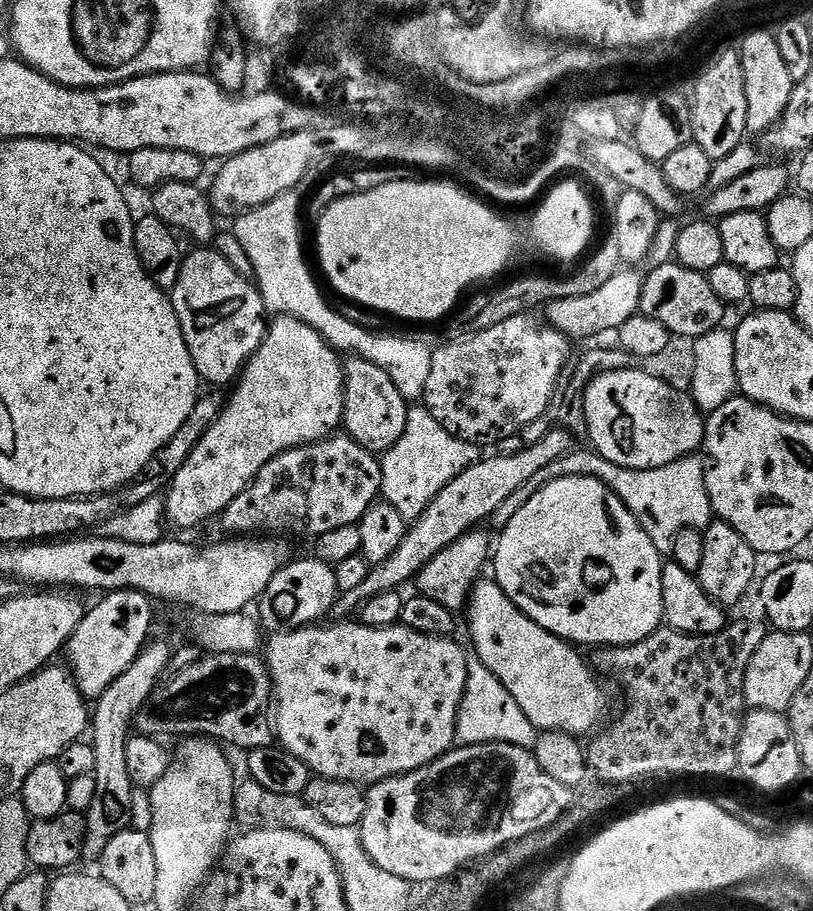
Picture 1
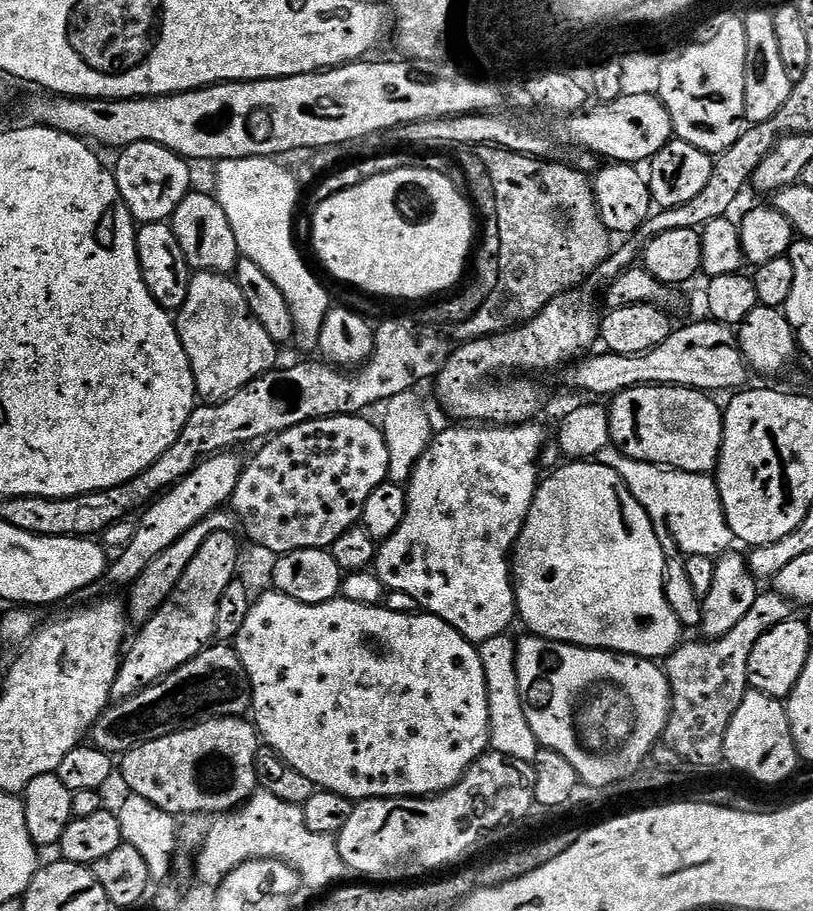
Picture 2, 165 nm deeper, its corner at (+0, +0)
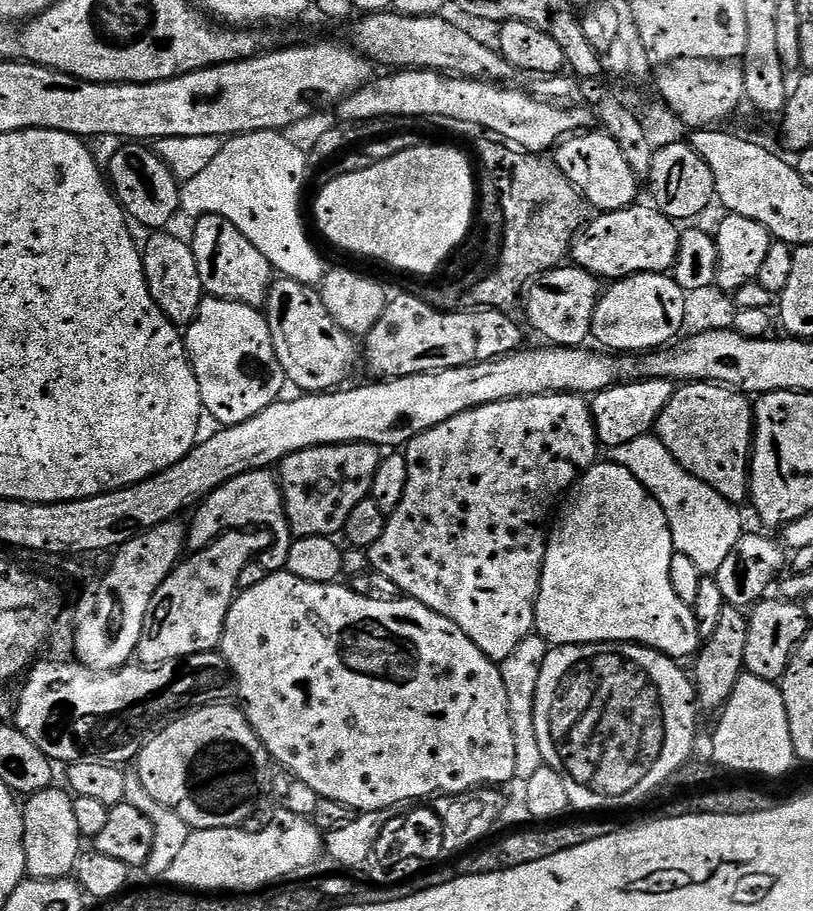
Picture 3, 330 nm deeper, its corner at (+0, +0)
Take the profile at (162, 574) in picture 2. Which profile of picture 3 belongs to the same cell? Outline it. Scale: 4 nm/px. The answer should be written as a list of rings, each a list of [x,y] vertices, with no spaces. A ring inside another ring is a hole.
[[[271,471],[247,472],[238,474],[238,478],[230,478],[230,482],[218,486],[195,505],[191,516],[192,525],[189,523],[186,528],[186,548],[189,553],[200,552],[225,532],[268,529],[272,547],[262,554],[263,568],[268,574],[287,569],[294,537],[286,518],[280,481]]]

